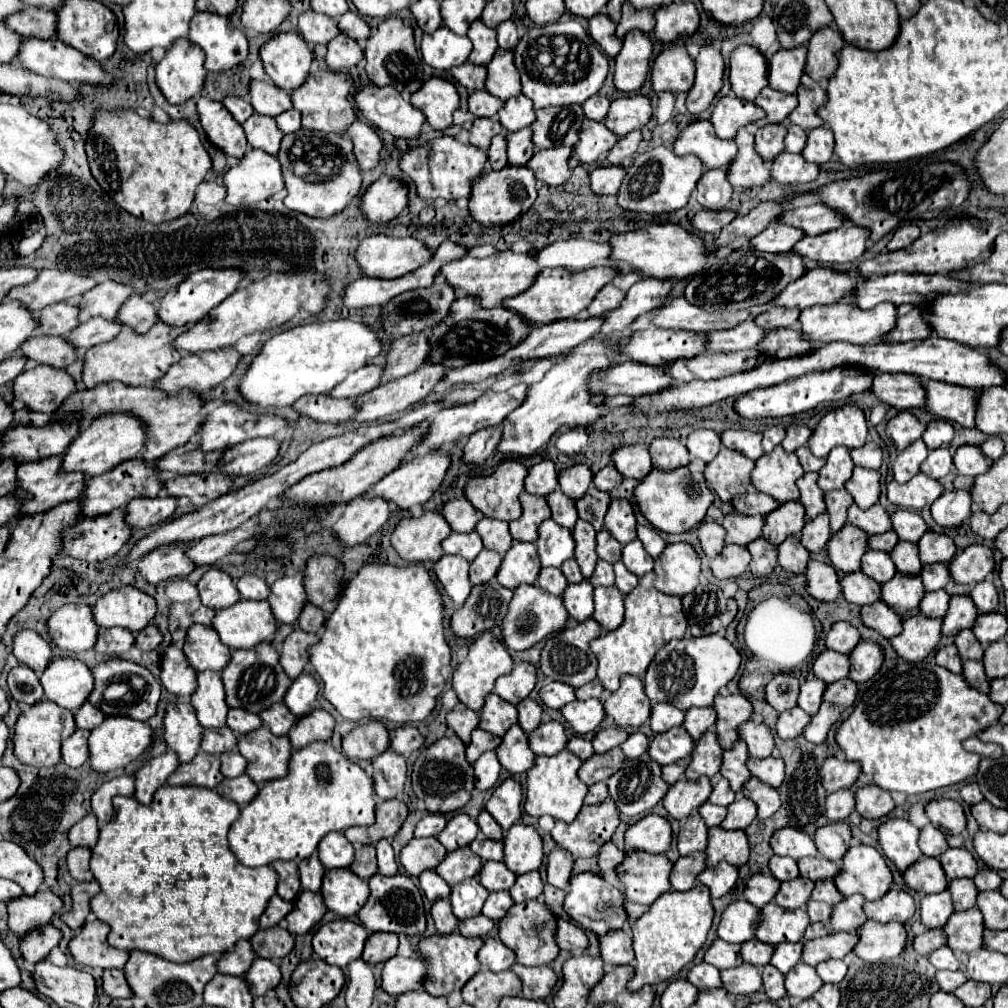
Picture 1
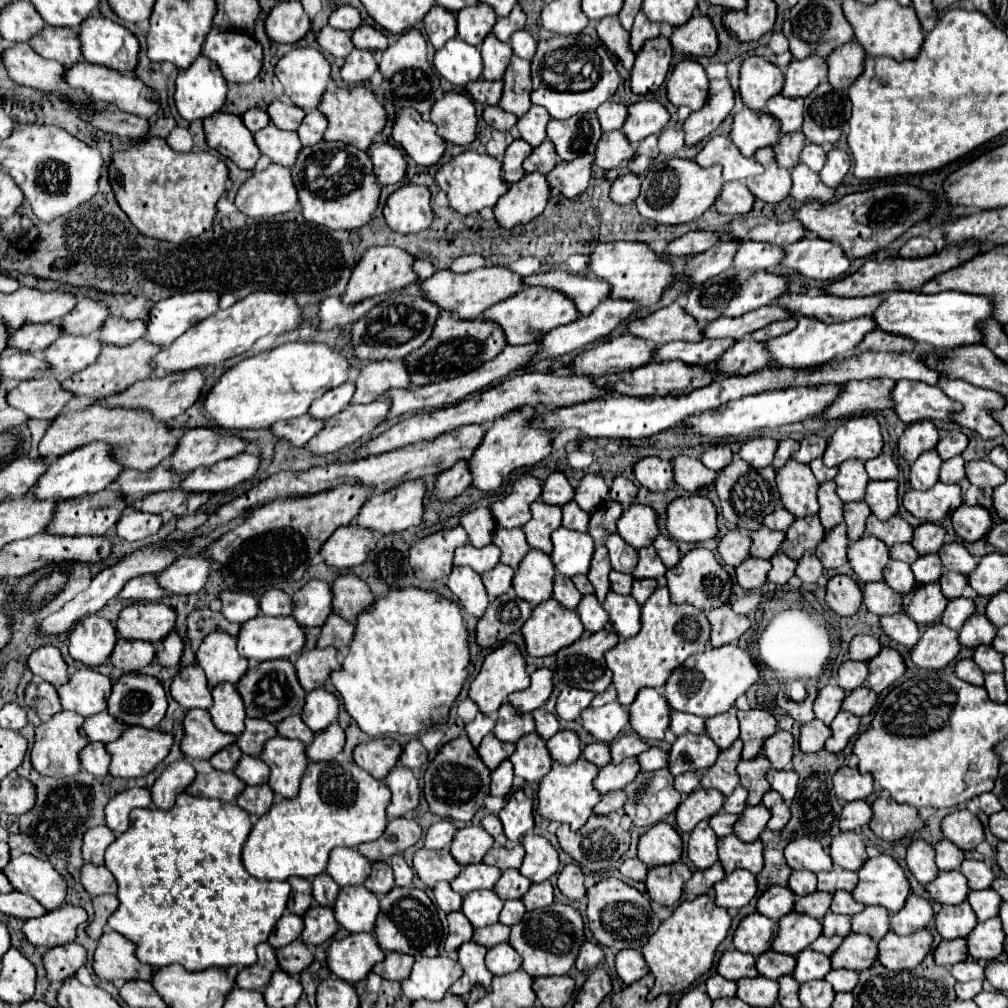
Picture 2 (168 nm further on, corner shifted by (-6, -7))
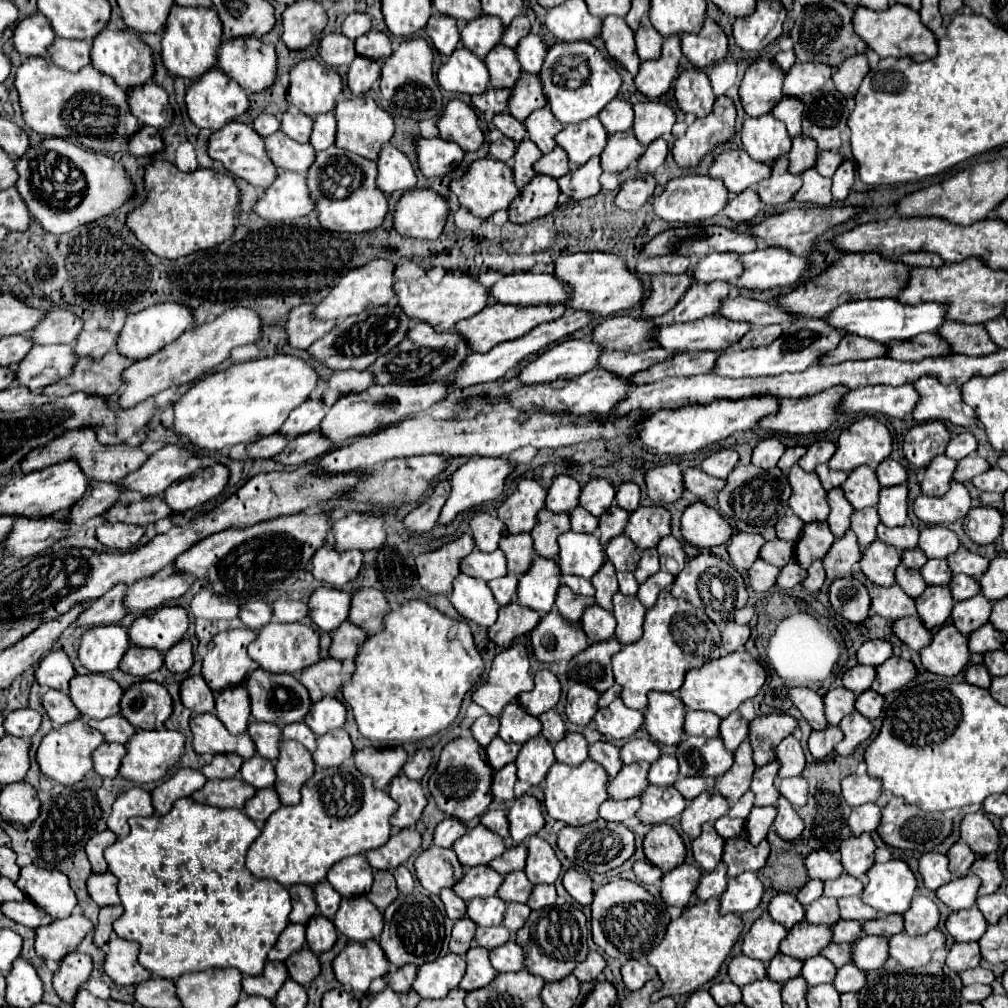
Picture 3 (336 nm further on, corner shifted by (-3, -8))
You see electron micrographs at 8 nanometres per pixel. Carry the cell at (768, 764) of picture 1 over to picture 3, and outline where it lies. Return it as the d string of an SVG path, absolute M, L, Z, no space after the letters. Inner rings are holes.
M796 776L796 778L776 778L776 788L796 808L804 806L804 802L808 798L808 782L802 776Z

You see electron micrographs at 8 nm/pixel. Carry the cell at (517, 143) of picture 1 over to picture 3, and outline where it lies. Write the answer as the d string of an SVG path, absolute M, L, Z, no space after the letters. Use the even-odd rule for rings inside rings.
M556 146L554 152L544 154L544 156L536 162L534 170L536 170L538 174L546 174L546 176L552 176L552 178L560 178L560 176L568 174L568 172L572 170L572 166L570 166L570 162L568 162L566 152L564 152L560 146Z

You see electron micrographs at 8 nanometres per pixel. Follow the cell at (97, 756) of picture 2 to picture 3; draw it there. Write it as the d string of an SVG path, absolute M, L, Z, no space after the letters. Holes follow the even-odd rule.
M104 742L94 754L94 772L104 778L116 778L124 756L126 756L126 748L122 744Z

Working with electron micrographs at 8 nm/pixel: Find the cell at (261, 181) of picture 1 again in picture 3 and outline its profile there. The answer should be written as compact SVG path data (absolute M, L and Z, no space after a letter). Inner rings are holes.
M280 172L276 182L260 196L254 212L264 220L284 222L314 212L316 202L312 202L306 186L306 174Z

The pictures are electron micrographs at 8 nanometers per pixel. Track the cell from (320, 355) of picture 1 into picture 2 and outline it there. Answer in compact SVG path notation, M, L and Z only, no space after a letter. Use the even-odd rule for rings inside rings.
M283 343L271 351L239 361L219 383L215 383L205 399L205 411L211 421L223 429L263 429L275 421L301 417L311 403L333 387L349 379L351 361L327 343Z

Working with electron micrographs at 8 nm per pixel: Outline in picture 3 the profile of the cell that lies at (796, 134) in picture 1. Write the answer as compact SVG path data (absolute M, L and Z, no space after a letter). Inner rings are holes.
M820 152L818 154L818 162L816 162L816 170L822 176L832 178L832 174L838 170L840 162L844 162L844 158L838 152Z

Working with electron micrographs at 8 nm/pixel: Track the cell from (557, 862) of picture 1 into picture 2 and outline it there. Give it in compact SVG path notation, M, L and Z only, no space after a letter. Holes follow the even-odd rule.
M569 863L563 867L563 871L559 873L559 879L557 879L557 887L559 891L569 897L569 899L581 899L585 895L585 887L583 887L583 871Z

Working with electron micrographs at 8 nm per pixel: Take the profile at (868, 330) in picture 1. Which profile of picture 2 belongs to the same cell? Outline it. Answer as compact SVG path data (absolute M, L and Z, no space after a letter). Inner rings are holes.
M801 317L799 325L791 333L785 333L781 337L767 341L771 365L779 365L779 367L785 365L785 367L803 369L803 367L823 365L831 359L851 357L851 355L855 355L859 341L863 341L863 337L867 333L875 331L875 327L877 325L875 325L873 317L859 317L855 321L843 321L843 323L833 323L833 325L827 325L827 323L819 321L817 317Z

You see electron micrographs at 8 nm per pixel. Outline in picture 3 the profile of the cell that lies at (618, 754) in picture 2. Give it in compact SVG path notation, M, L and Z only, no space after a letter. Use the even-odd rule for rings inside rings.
M634 738L620 748L620 758L624 764L634 764L634 762L650 762L652 764L652 762L656 762L656 758L660 758L660 748L652 740Z

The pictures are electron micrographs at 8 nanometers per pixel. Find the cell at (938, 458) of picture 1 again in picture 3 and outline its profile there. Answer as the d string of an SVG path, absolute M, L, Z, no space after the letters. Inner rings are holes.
M972 454L972 456L962 458L962 460L958 462L958 468L956 468L956 472L954 472L954 480L966 482L966 480L972 480L974 476L978 476L978 474L984 474L986 470L990 470L988 460Z

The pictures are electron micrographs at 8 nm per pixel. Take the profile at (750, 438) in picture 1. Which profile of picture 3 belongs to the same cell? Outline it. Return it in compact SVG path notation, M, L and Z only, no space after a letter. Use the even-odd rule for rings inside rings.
M766 438L766 440L760 440L752 452L752 464L754 466L760 466L764 470L770 470L778 464L780 456L784 454L786 446L776 440L776 438Z

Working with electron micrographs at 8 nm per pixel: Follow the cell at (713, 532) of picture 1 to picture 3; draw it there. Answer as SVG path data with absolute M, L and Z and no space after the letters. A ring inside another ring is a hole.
M736 532L728 542L728 554L732 558L732 564L744 572L748 570L760 556L760 548L764 546L764 538L760 534L746 534Z

